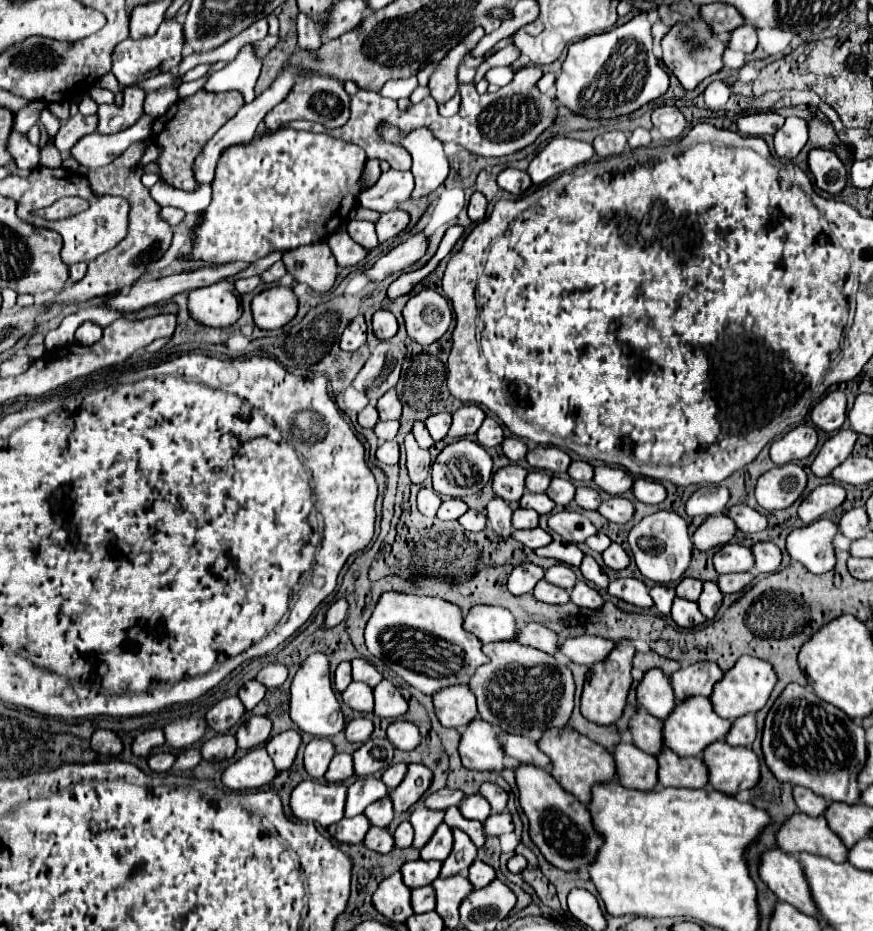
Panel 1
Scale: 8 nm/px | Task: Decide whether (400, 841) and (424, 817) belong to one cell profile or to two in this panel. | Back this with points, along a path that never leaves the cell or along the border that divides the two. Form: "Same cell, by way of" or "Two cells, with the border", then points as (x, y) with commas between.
Two cells, with the border (409, 821), (411, 821), (414, 830), (414, 840), (412, 841), (412, 847)

